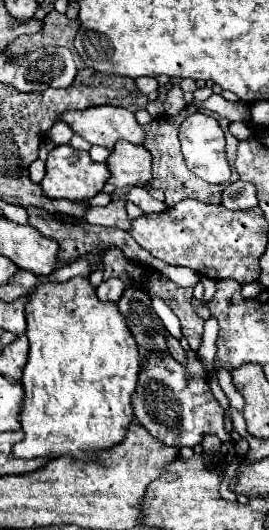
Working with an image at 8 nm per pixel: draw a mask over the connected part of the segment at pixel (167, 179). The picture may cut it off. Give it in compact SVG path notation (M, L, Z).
M159 117L153 119L149 125L145 125L145 149L149 149L149 153L153 155L153 179L149 181L147 189L161 189L165 193L165 205L173 207L177 201L181 199L199 199L203 203L213 203L213 205L221 205L221 193L223 191L215 191L221 185L209 185L205 181L201 181L197 175L193 175L193 171L187 169L185 159L181 155L179 149L179 139L177 139L177 123L173 123L169 117Z

